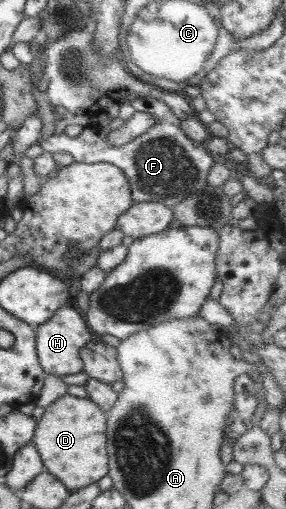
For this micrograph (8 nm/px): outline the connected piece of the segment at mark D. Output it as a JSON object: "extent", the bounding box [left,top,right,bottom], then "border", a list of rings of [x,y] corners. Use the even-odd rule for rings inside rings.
{"extent":[32,394,107,491],"border":[[[65,394],[45,408],[32,439],[45,467],[70,491],[98,482],[107,475],[105,415],[89,398]]]}

